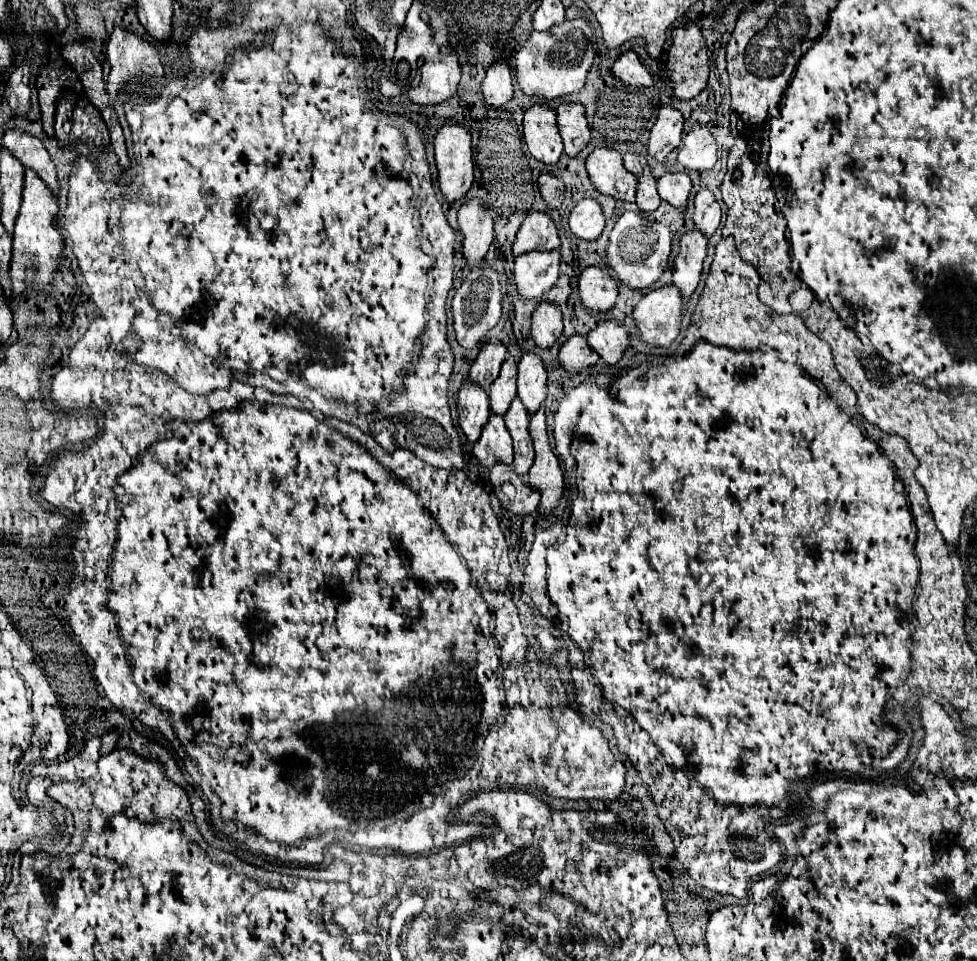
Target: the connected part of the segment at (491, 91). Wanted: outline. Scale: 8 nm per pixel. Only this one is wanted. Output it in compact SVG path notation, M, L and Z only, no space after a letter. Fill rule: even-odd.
M507 63L489 67L487 77L481 83L481 95L489 107L501 107L513 97L513 77Z

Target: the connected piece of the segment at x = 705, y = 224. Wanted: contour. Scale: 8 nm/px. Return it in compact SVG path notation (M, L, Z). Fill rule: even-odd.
M701 189L695 197L695 213L693 213L693 223L695 227L705 235L711 237L715 229L719 227L721 221L721 207L711 195L709 189Z

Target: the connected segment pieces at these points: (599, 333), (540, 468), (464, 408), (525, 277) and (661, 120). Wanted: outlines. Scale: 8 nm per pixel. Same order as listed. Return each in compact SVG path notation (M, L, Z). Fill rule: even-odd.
M599 321L595 331L587 335L587 343L607 365L615 365L629 347L629 337L623 325L613 321Z
M543 407L531 417L529 433L535 447L535 463L527 475L527 485L541 493L539 515L547 517L557 507L557 501L563 495L563 473L559 467L559 459L551 451L547 425L545 425L545 411Z
M463 383L457 399L457 411L463 433L467 435L469 443L475 443L481 437L481 429L491 415L487 393L481 387L475 387L475 383Z
M531 251L531 255L519 255L519 259L515 259L515 285L517 291L523 299L539 299L543 293L547 293L559 277L559 265L561 265L561 255L559 251Z
M661 107L657 115L657 123L651 129L647 151L663 161L673 149L679 147L683 135L683 115L673 107Z

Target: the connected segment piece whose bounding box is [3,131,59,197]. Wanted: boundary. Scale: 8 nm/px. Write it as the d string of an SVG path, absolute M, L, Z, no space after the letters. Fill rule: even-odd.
M9 131L3 137L3 145L11 151L11 155L25 167L35 171L51 189L53 197L59 195L59 183L57 183L57 175L55 175L55 165L49 157L49 153L45 151L43 143L29 135L29 133L19 133L19 131Z

